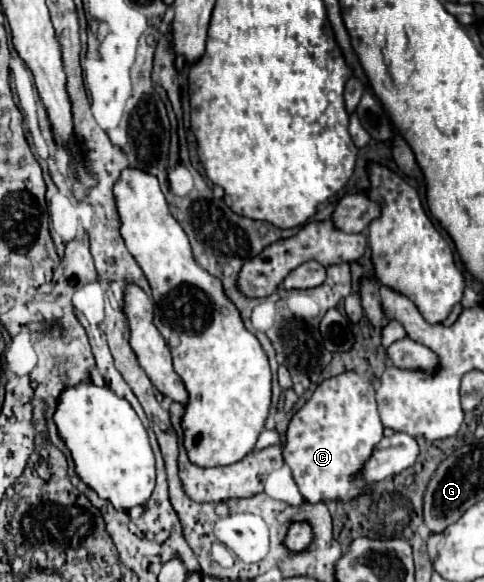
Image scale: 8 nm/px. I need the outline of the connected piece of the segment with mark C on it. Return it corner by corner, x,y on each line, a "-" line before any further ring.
342,372
334,378
324,380
312,394
312,398
292,416
288,430
286,430
286,440
284,440
284,462
292,470
292,478
310,504
322,502
322,500
350,500
358,496
360,492
366,492
364,486
354,478
356,470
360,470
366,460
370,458
374,446
382,440
382,422
378,416
378,406
374,398
374,386
370,380
358,376
356,372

